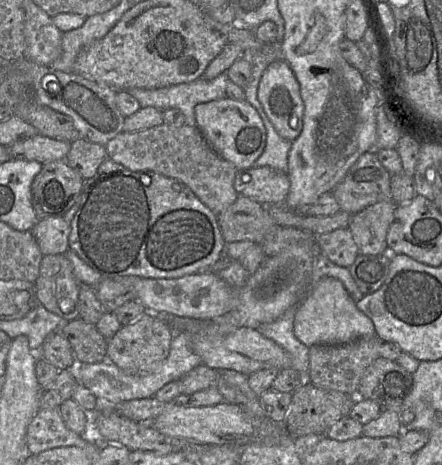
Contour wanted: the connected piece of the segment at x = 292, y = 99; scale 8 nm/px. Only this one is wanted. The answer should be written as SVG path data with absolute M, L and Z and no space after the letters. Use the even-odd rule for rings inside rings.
M284 59L272 61L263 71L258 85L258 100L282 138L292 142L299 136L303 128L304 103L295 74Z

